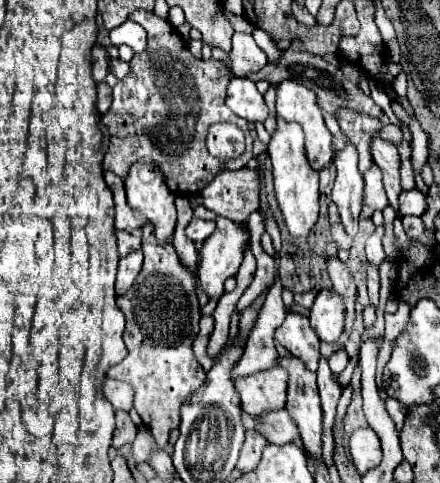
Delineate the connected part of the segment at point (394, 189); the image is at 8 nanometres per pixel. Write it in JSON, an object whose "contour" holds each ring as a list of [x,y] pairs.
{"contour":[[[378,134],[372,136],[370,140],[370,152],[372,152],[372,160],[374,164],[382,170],[382,182],[388,194],[388,202],[396,208],[398,212],[398,196],[400,196],[400,158],[398,158],[398,150],[394,144],[390,144],[388,140],[380,138]]]}

